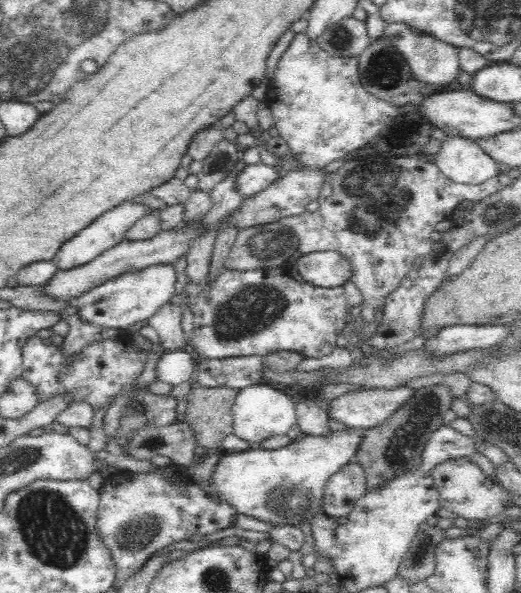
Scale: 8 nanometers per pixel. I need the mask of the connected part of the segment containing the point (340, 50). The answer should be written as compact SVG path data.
M352 16L327 26L316 39L319 48L334 57L359 57L369 45L369 41L366 20L359 21Z

